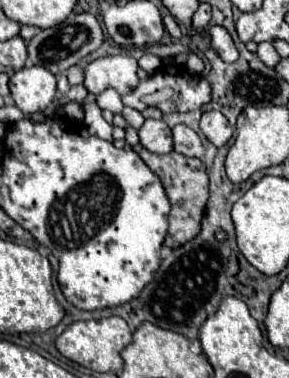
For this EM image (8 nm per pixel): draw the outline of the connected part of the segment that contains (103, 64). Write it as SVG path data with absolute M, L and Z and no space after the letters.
M110 55L94 59L84 69L84 87L92 95L114 87L120 95L130 93L138 85L138 63L130 55Z

